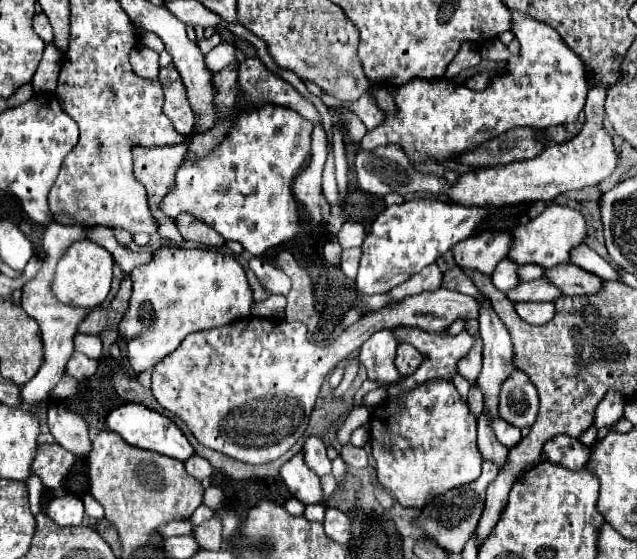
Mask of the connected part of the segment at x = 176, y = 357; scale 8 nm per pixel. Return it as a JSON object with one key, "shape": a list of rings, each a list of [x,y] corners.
{"shape":[[[445,287],[433,293],[421,293],[413,297],[405,297],[401,303],[393,307],[383,307],[375,313],[363,315],[357,323],[349,325],[331,345],[319,347],[309,341],[307,329],[299,321],[285,321],[285,319],[261,319],[261,317],[247,317],[223,327],[215,327],[209,331],[197,331],[187,335],[181,345],[163,357],[153,367],[153,395],[161,407],[175,413],[179,419],[187,423],[193,435],[209,449],[225,453],[237,461],[259,465],[269,463],[287,453],[297,439],[303,435],[311,409],[315,405],[317,393],[323,385],[323,379],[331,373],[331,369],[357,351],[363,341],[367,341],[373,333],[381,329],[393,329],[397,325],[417,325],[423,331],[443,331],[455,319],[477,319],[481,303],[459,291],[449,291]]]}

